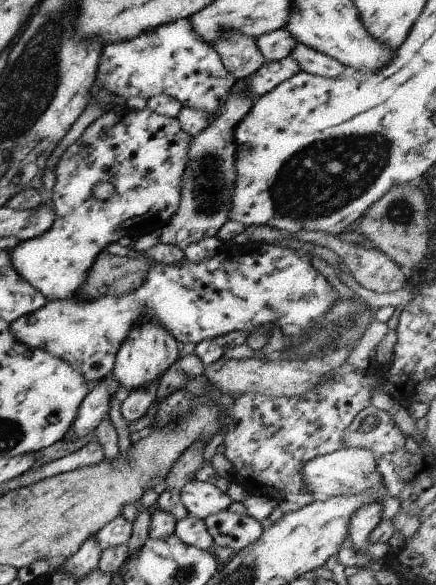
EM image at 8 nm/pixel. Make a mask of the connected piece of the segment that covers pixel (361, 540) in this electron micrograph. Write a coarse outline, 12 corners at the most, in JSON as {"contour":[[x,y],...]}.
{"contour":[[382,503],[351,515],[348,535],[357,551],[385,558],[388,543],[371,541],[381,523]]}

